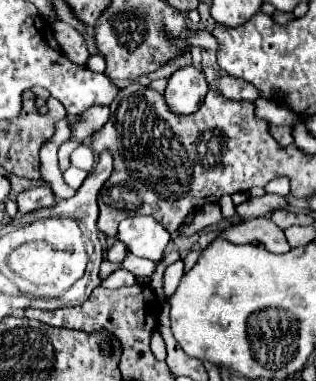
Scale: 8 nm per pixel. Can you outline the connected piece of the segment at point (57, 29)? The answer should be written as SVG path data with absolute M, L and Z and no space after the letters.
M64 22L54 24L52 30L54 30L54 36L56 36L58 44L62 46L62 52L68 54L68 58L70 58L74 64L86 66L90 52L88 52L88 48L86 48L86 44L84 44L84 36L78 34L72 26L68 26L68 24L64 24Z

